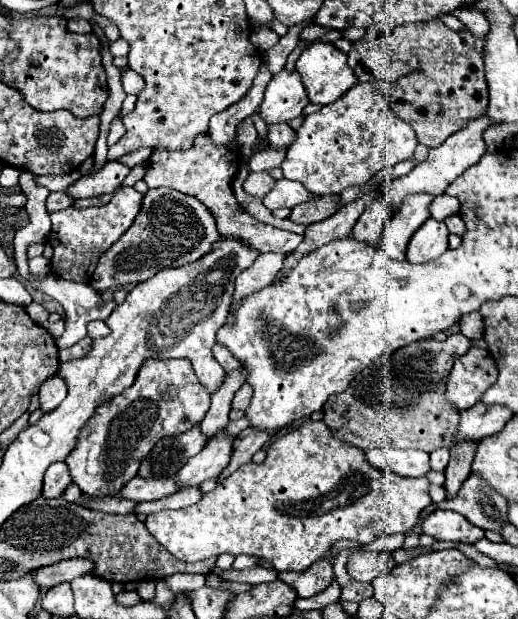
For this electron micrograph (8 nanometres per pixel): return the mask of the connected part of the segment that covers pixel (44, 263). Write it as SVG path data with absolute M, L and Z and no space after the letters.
M43 256L28 259L28 265L36 278L43 278L51 273L51 262Z

